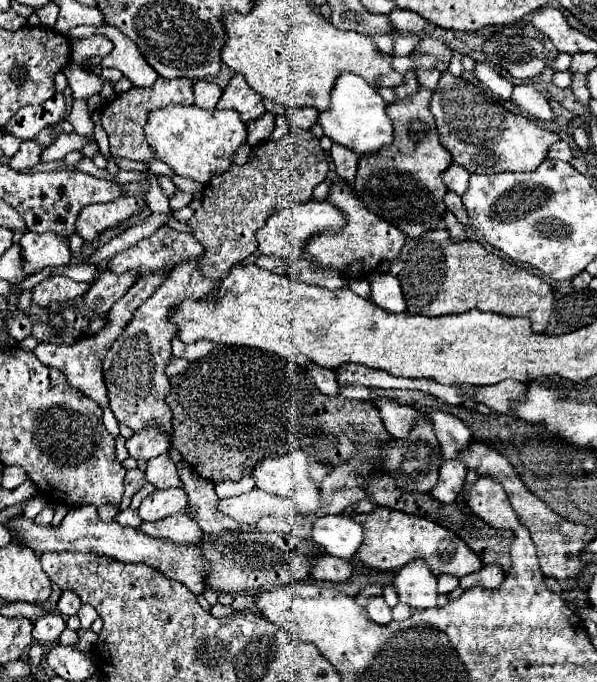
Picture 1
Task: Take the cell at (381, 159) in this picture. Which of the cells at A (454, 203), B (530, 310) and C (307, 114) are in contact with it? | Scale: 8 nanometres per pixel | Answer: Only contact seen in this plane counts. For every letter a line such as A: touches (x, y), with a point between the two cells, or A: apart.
A: touches (443, 201)
B: touches (425, 232)
C: apart

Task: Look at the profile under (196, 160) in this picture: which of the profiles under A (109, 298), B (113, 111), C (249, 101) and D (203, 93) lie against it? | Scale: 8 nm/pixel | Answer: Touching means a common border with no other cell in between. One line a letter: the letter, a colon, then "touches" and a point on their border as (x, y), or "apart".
A: apart
B: touches (147, 119)
C: touches (233, 110)
D: touches (203, 108)

